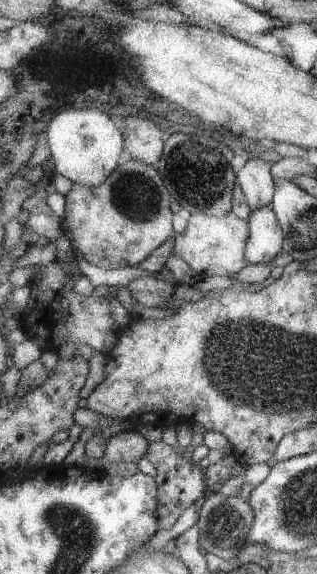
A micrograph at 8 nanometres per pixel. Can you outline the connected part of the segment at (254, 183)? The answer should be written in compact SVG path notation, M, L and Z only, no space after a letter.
M253 157L237 173L237 184L245 192L247 201L256 209L272 204L275 195L273 163L262 157Z

